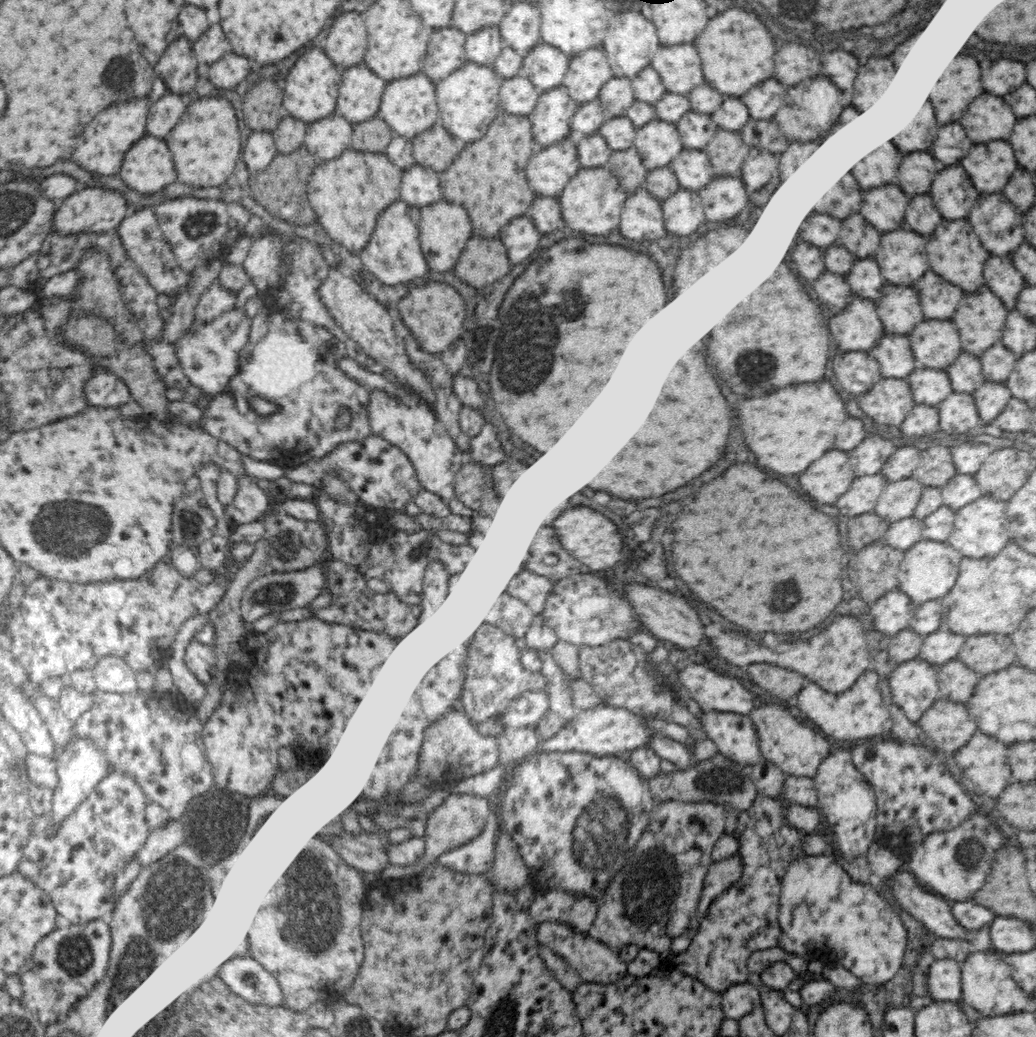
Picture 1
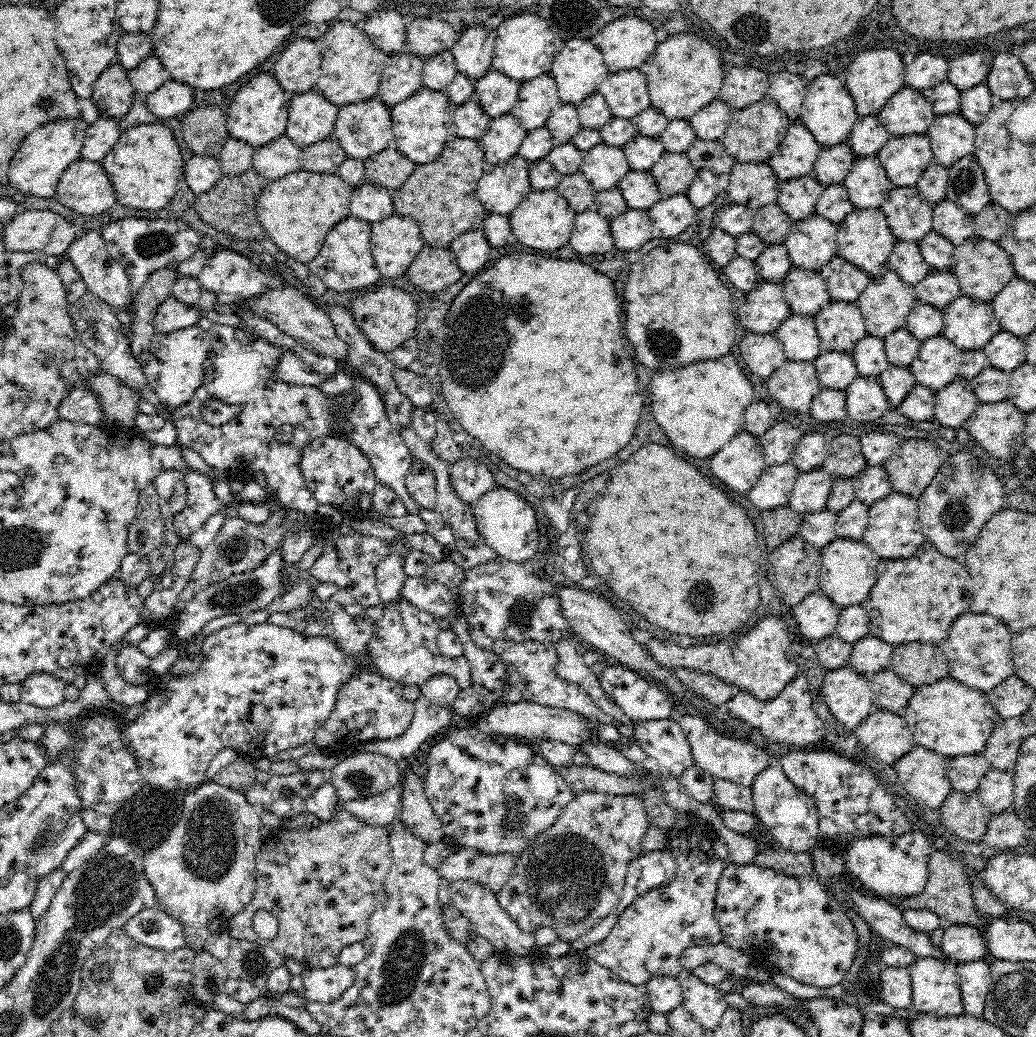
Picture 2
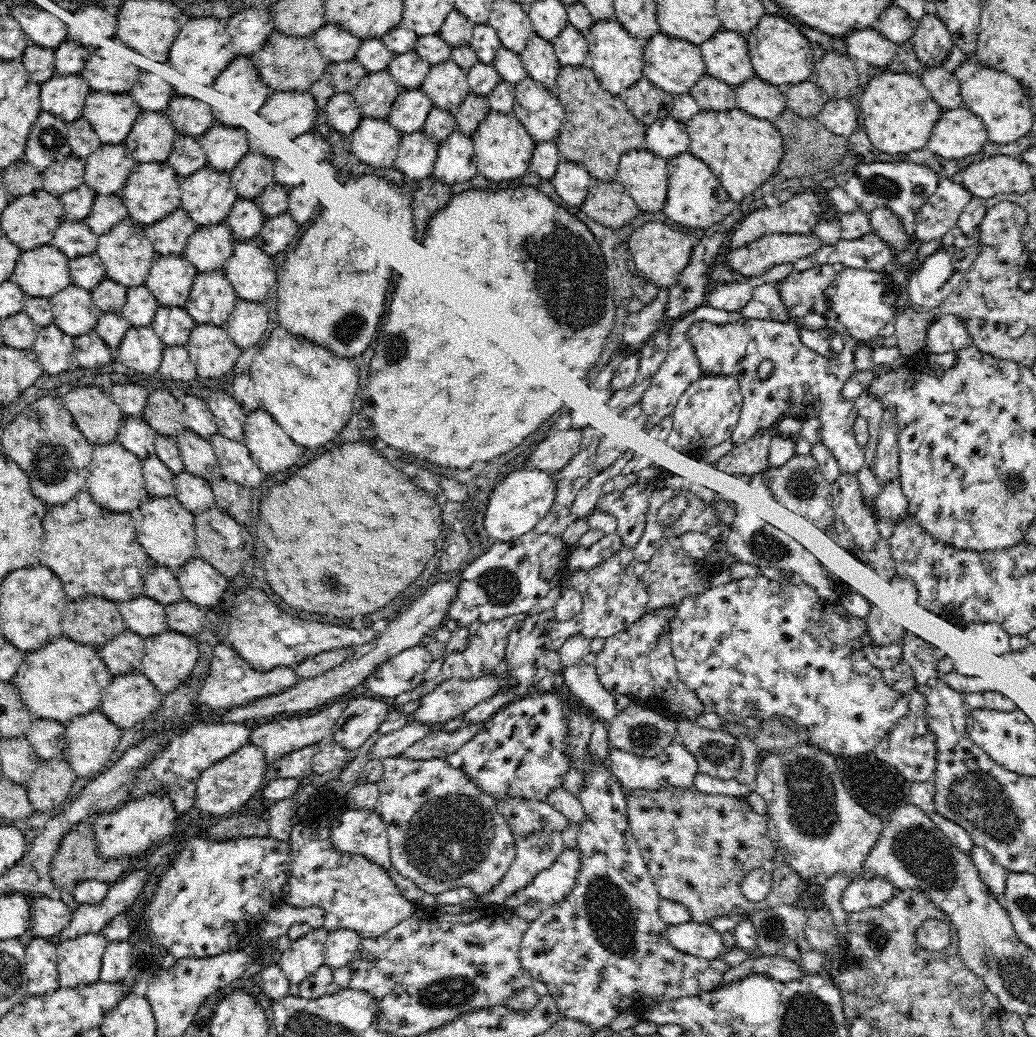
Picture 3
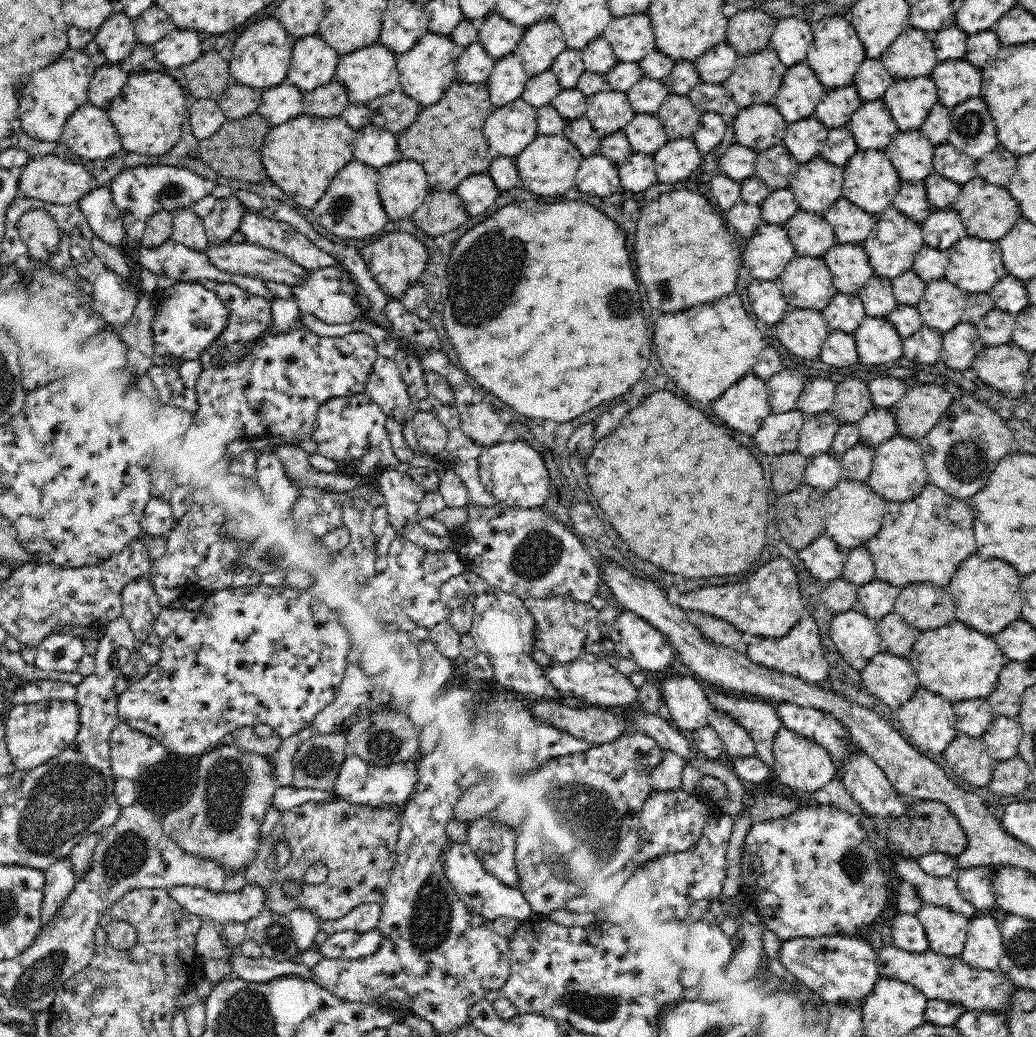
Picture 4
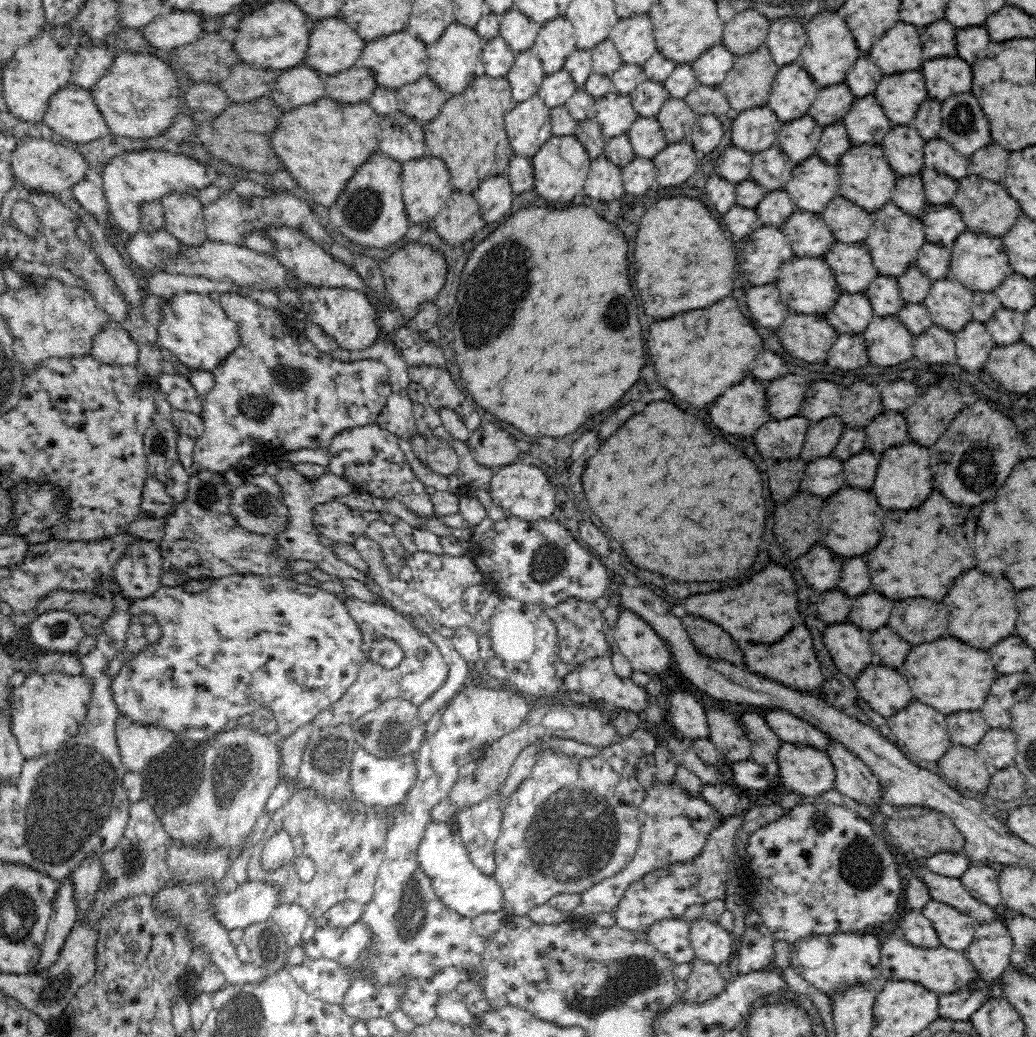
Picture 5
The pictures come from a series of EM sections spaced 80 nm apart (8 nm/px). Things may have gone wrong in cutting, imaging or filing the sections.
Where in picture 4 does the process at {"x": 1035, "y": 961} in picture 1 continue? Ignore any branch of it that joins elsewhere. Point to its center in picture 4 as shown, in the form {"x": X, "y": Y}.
{"x": 984, "y": 949}

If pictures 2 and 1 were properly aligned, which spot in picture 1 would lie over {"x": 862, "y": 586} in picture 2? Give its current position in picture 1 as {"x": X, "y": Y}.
{"x": 940, "y": 581}

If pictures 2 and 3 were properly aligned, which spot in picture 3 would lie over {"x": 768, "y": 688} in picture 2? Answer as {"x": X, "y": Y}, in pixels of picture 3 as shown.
{"x": 258, "y": 663}

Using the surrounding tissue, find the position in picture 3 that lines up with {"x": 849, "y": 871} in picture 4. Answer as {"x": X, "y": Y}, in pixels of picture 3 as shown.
{"x": 173, "y": 893}

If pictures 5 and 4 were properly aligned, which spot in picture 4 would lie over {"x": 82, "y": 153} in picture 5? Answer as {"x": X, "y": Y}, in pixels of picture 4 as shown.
{"x": 94, "y": 167}

